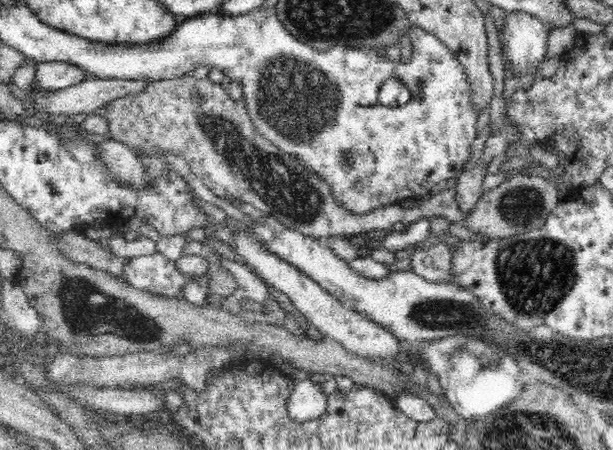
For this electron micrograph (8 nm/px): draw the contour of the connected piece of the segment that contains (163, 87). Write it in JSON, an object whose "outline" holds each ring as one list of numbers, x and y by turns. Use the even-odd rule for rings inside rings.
{"outline":[[186,74,171,80,153,81,141,94,112,100,93,113,106,118,110,126,109,134,113,139,126,144,137,156,146,153,148,156,158,157,168,152,183,158,193,174,218,197,226,198,232,203,251,203,255,208,262,210,264,215,273,216,281,224,322,241,328,241,330,237,337,235,393,229,399,222,409,226,423,218,442,217,450,224,466,222,467,215,459,209,456,201,456,187,439,191,438,194,412,208,391,205,375,208,366,216,351,214,333,198,331,187,320,176,303,166,300,160,287,151,277,148,261,136,251,122,243,99,239,101,231,99,228,90,225,90,222,84,215,84,209,78,198,80,192,74]]}

